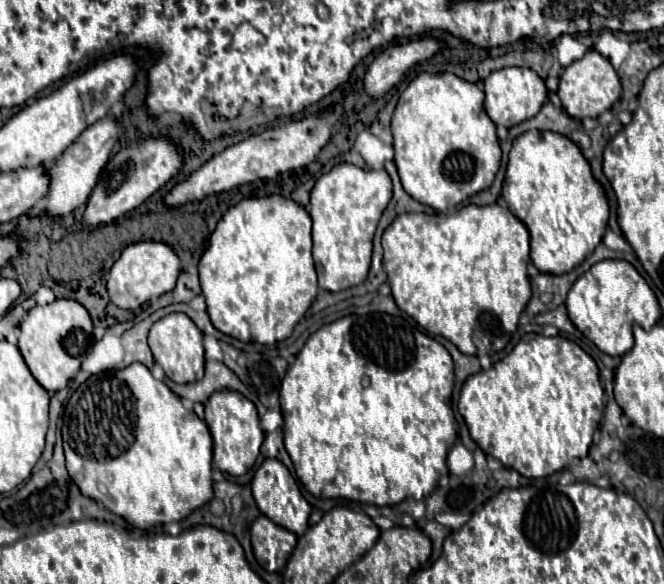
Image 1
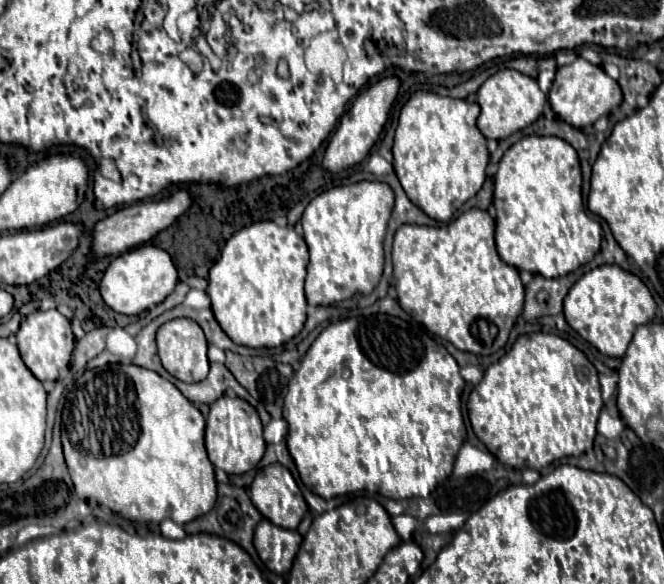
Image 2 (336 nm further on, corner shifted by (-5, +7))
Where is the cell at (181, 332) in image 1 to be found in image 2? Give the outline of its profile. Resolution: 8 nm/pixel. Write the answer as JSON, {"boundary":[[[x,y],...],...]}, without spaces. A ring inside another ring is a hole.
{"boundary":[[[175,319],[175,321],[163,323],[157,331],[157,349],[159,349],[161,365],[167,369],[167,373],[177,377],[179,381],[197,383],[207,377],[207,373],[209,373],[207,341],[205,341],[203,329],[199,329],[199,325],[195,325],[195,321]]]}

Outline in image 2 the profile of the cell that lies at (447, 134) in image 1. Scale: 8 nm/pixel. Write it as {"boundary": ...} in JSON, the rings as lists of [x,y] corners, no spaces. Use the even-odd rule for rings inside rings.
{"boundary":[[[431,91],[415,93],[399,115],[393,143],[395,173],[407,197],[435,221],[449,221],[483,187],[489,151],[475,125],[477,117],[477,103],[439,97]]]}

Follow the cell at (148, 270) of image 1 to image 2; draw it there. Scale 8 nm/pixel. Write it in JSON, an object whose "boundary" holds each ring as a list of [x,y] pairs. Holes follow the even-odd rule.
{"boundary":[[[145,243],[111,261],[99,283],[99,293],[105,305],[111,307],[113,311],[121,315],[139,315],[149,307],[163,303],[171,295],[175,285],[177,285],[177,269],[169,253],[153,243]]]}

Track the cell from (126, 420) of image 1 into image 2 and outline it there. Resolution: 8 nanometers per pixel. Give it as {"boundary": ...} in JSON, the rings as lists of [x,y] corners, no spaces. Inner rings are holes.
{"boundary":[[[121,363],[85,371],[75,381],[73,389],[67,393],[67,401],[63,407],[63,421],[61,421],[61,439],[63,439],[63,453],[65,453],[67,467],[69,467],[69,475],[71,475],[71,481],[75,485],[75,493],[79,495],[79,499],[95,499],[97,503],[109,507],[113,513],[117,513],[125,519],[143,521],[143,523],[161,523],[163,519],[173,519],[175,523],[185,525],[185,523],[205,515],[215,505],[217,489],[215,489],[213,465],[205,451],[205,419],[203,419],[201,411],[195,409],[195,405],[191,401],[187,401],[187,397],[183,397],[183,393],[179,393],[179,389],[173,383],[169,383],[155,371],[149,371],[149,369],[143,369],[137,365],[121,365]]]}

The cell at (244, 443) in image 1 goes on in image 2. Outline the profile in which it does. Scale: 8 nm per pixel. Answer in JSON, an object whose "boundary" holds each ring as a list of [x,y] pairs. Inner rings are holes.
{"boundary":[[[223,395],[211,405],[209,417],[207,417],[207,433],[205,433],[205,445],[209,453],[209,461],[223,469],[227,475],[243,475],[251,471],[265,453],[265,441],[263,441],[263,427],[261,419],[247,401],[239,397],[227,397]]]}

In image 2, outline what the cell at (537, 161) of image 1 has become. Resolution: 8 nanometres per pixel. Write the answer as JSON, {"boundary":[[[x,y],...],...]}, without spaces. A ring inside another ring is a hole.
{"boundary":[[[523,137],[505,151],[493,179],[493,205],[497,251],[515,269],[561,277],[589,263],[599,251],[601,225],[583,207],[577,151],[559,137]]]}

